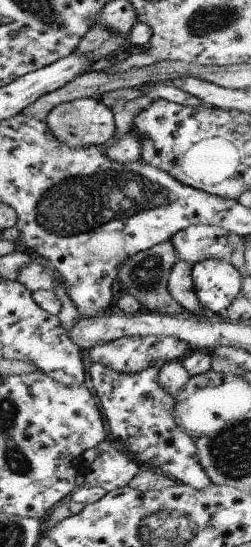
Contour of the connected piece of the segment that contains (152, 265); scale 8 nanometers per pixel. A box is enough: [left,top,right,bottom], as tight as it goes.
[115,240,185,316]

